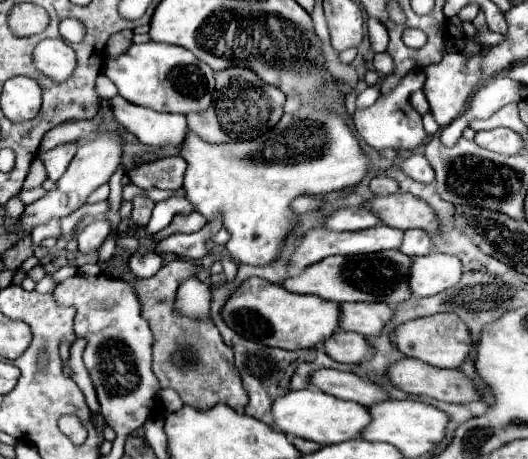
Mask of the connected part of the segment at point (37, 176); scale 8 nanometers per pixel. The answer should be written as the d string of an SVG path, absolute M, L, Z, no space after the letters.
M36 158L36 160L34 160L34 170L28 172L28 176L26 176L26 180L24 180L24 190L26 190L26 188L38 188L38 186L42 186L42 182L44 182L46 178L48 178L46 168L44 168L44 164Z

